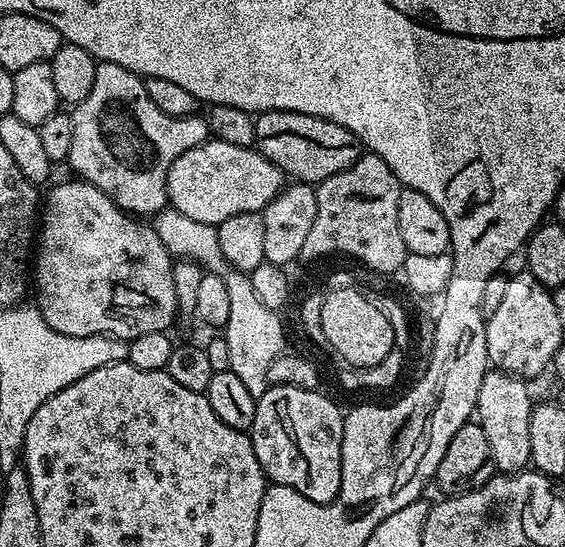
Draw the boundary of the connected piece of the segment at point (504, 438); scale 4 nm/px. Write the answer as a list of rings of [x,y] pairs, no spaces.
[[[488,369],[485,380],[481,380],[481,392],[477,392],[477,404],[474,417],[479,427],[489,439],[489,452],[496,471],[514,474],[528,469],[529,452],[529,416],[533,399],[527,391],[528,383],[514,374],[504,374],[502,370]]]

